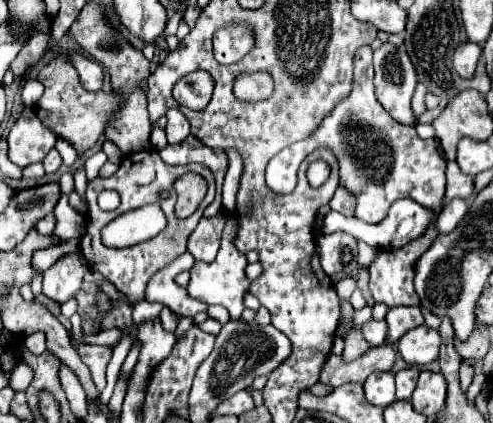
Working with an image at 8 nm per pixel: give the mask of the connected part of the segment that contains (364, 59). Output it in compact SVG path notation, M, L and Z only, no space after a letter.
M361 47L355 53L355 81L347 99L335 105L325 117L317 133L277 153L267 165L267 185L275 193L291 193L297 183L301 161L319 145L327 145L339 159L341 183L357 197L355 217L365 223L383 221L389 207L403 197L409 197L423 207L439 209L445 195L445 157L439 153L435 139L421 139L415 127L395 121L373 93L373 63L371 47Z

